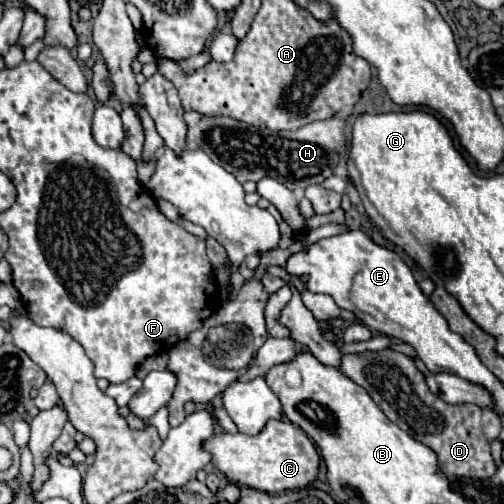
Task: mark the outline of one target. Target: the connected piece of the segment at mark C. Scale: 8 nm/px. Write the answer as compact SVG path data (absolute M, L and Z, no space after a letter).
M271 419L259 435L231 435L219 433L213 435L203 447L213 455L215 467L237 485L247 485L265 493L283 493L309 487L317 481L321 457L311 443L311 439L301 431L301 427L293 425L289 419Z

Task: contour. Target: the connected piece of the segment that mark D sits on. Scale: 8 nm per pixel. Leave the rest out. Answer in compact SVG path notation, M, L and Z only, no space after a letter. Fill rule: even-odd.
M391 349L343 355L341 371L371 395L391 423L435 451L439 471L445 477L491 479L495 475L497 467L489 451L489 443L501 433L501 419L495 411L485 411L475 405L463 407L445 403L429 391L413 359Z

